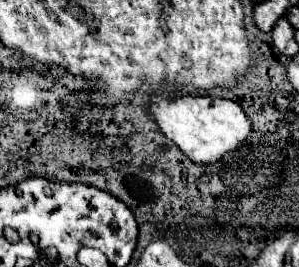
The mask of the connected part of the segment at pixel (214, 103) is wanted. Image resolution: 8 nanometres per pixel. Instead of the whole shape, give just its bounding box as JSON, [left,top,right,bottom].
[149,96,251,164]

